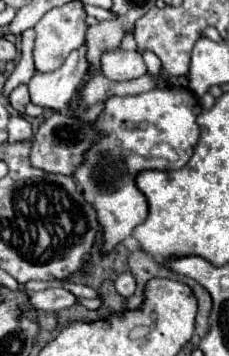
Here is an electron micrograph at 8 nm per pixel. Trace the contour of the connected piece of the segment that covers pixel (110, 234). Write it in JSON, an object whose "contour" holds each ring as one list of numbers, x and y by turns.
{"contour":[[184,87,152,89,130,97,110,97,96,125,108,133,100,145,88,151,88,161,76,169,74,179,82,185,86,201,98,211,104,231,104,249,114,249,148,215,146,197,136,189,134,177,144,169,182,169,198,143,196,117,202,113,198,99]]}

